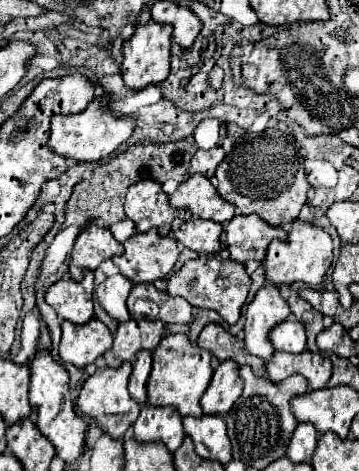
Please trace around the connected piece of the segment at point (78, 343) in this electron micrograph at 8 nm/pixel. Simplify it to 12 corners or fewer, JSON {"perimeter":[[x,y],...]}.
{"perimeter":[[100,320],[62,322],[62,362],[84,368],[110,348]]}

